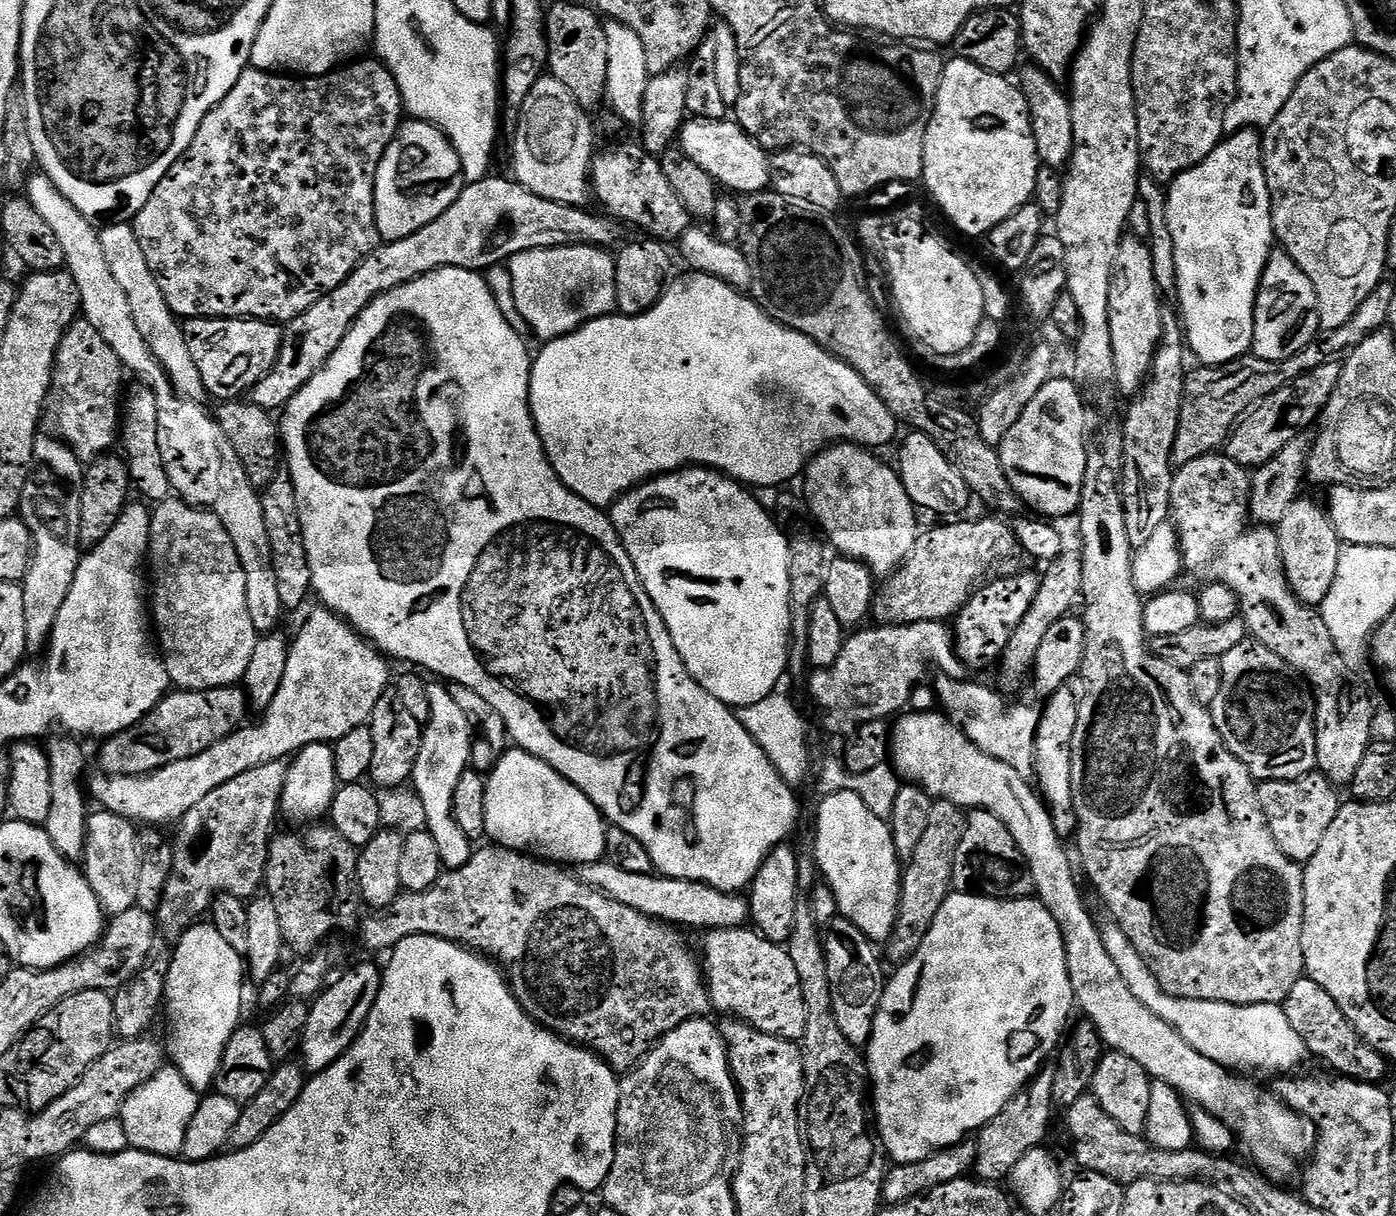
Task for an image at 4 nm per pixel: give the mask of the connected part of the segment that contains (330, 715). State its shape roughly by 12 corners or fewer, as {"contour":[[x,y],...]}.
{"contour":[[316,606],[259,717],[145,776],[96,774],[91,799],[179,822],[238,774],[332,744],[390,684],[389,661]]}

